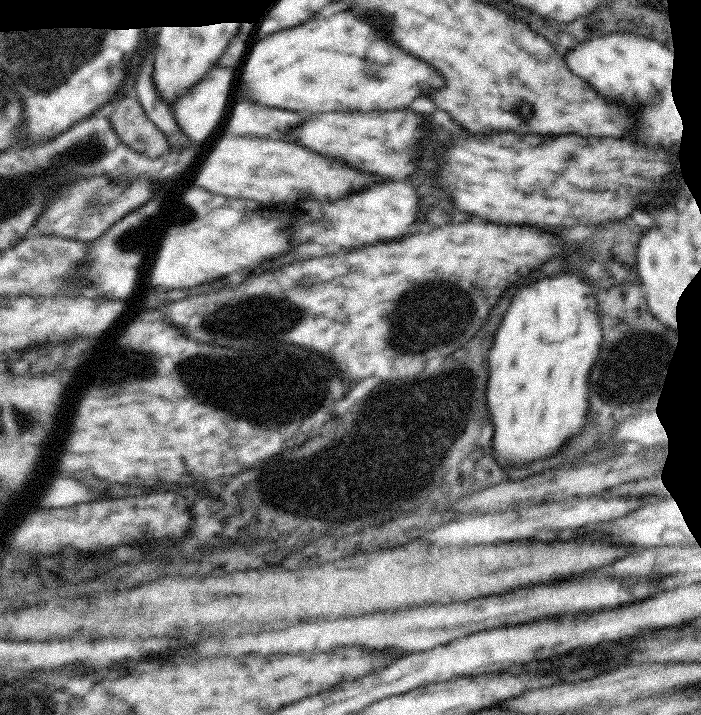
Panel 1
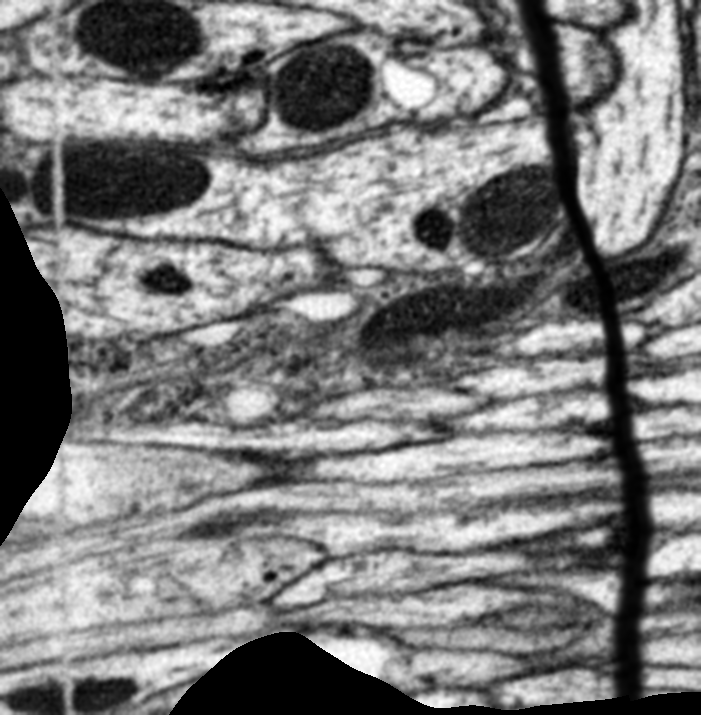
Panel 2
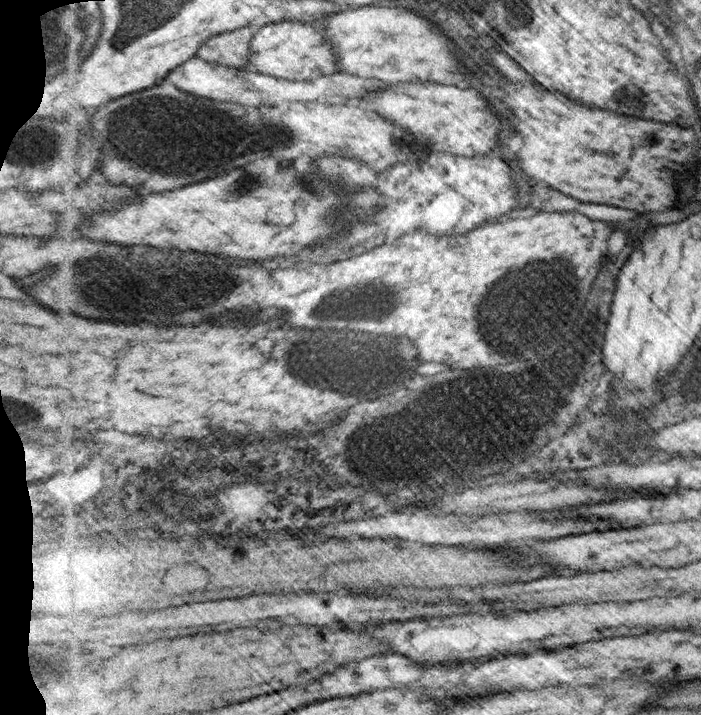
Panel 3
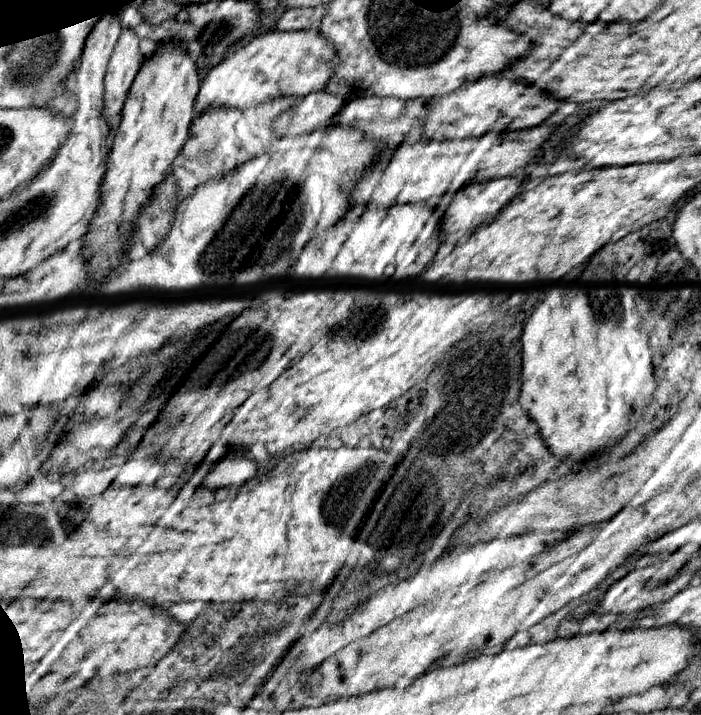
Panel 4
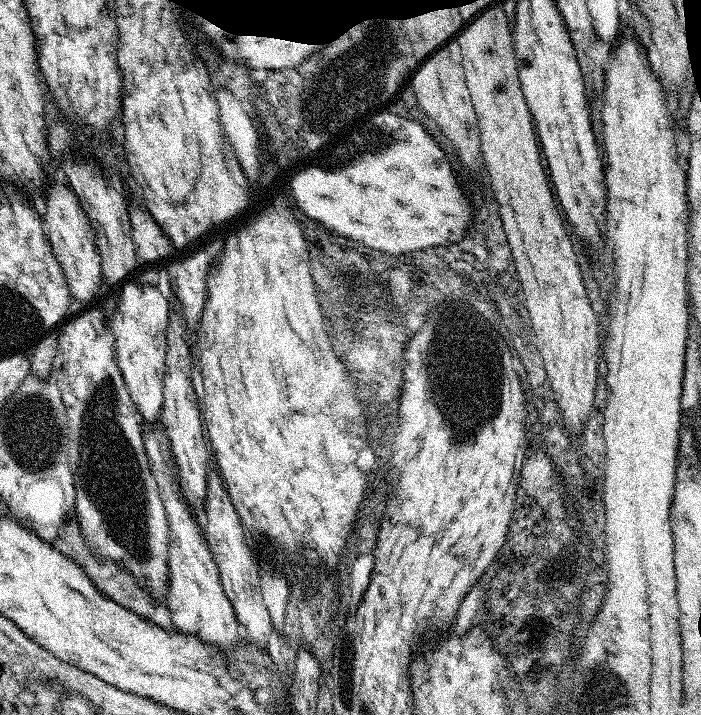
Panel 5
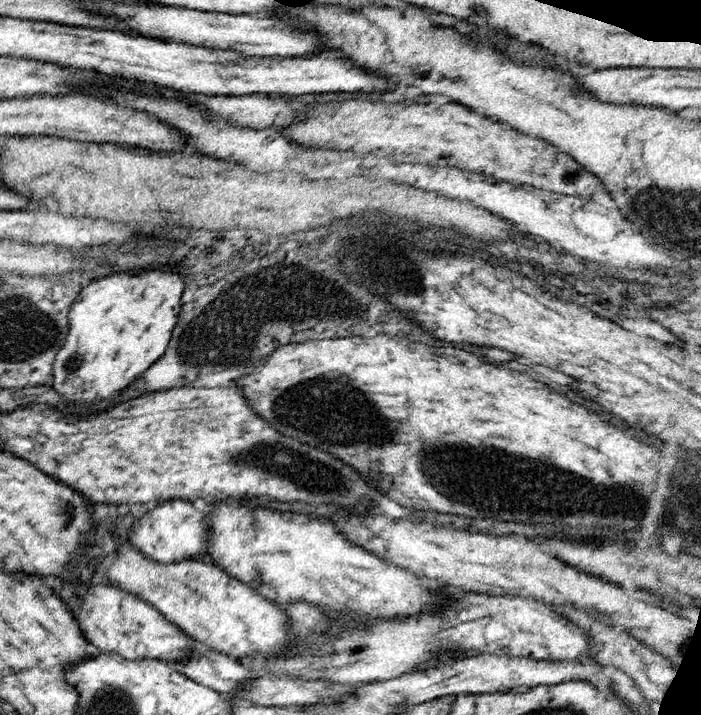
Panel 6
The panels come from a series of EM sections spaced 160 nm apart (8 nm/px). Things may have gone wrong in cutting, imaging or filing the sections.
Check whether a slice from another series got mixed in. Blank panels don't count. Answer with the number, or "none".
none

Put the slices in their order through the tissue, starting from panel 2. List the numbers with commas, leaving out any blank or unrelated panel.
2, 3, 1, 6, 4, 5

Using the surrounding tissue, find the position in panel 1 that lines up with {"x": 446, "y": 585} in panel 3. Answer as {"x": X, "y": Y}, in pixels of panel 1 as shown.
{"x": 373, "y": 601}

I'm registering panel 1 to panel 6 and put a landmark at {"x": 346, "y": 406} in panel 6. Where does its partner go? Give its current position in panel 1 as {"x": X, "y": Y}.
{"x": 279, "y": 391}

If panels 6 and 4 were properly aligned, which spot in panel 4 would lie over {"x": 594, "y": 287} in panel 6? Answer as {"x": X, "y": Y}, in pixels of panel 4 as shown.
{"x": 202, "y": 619}

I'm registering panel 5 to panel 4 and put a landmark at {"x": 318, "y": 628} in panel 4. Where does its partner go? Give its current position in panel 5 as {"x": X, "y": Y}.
{"x": 530, "y": 509}

